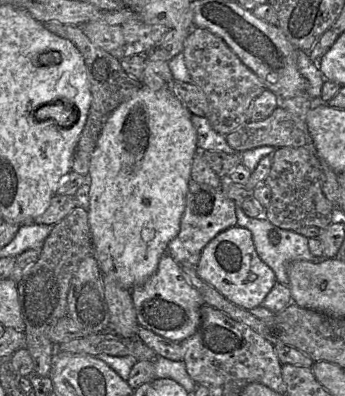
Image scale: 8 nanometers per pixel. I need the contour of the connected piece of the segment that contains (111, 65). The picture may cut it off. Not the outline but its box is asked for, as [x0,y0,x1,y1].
[45,21,142,175]

